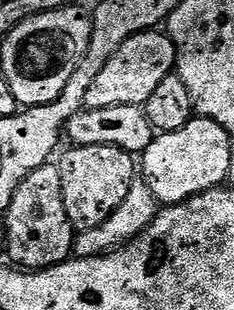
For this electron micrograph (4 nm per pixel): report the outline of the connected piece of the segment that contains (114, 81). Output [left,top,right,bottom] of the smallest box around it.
[85,31,176,109]

